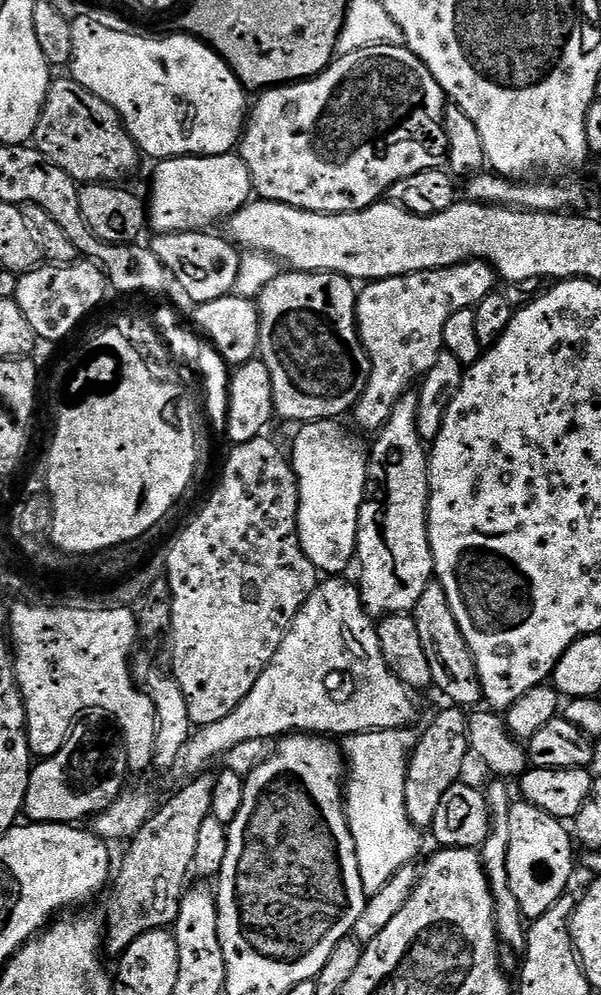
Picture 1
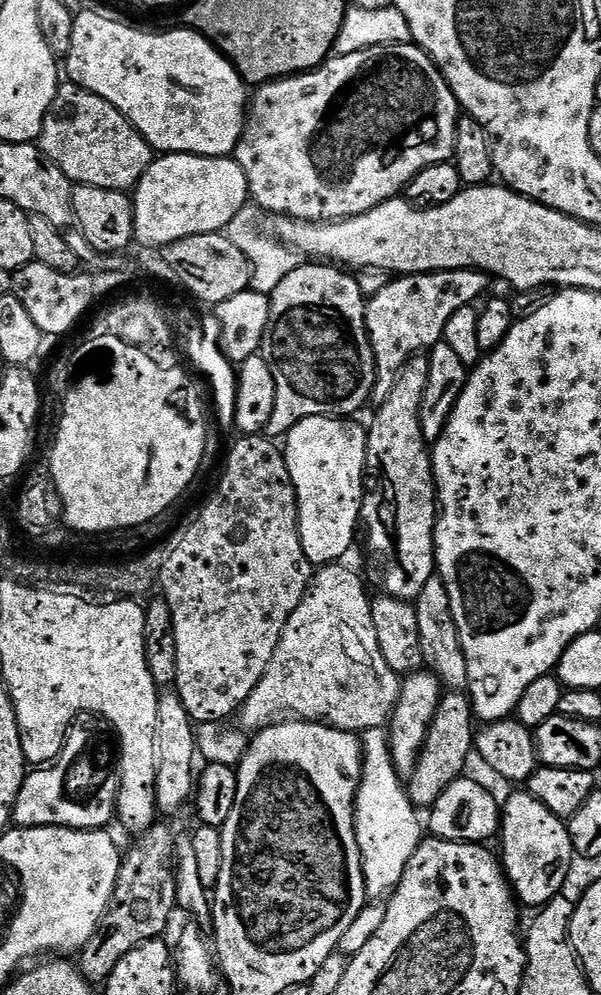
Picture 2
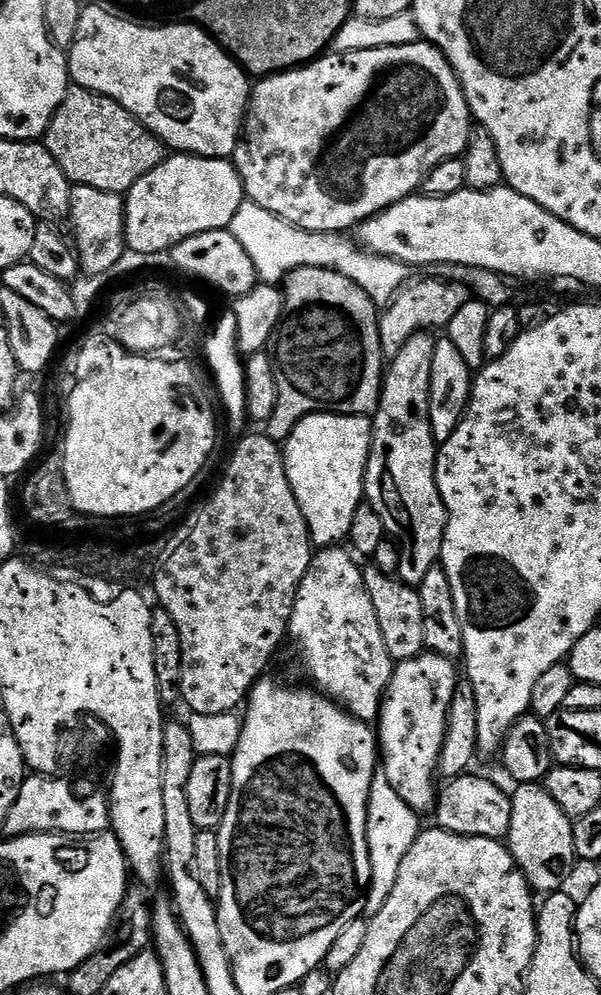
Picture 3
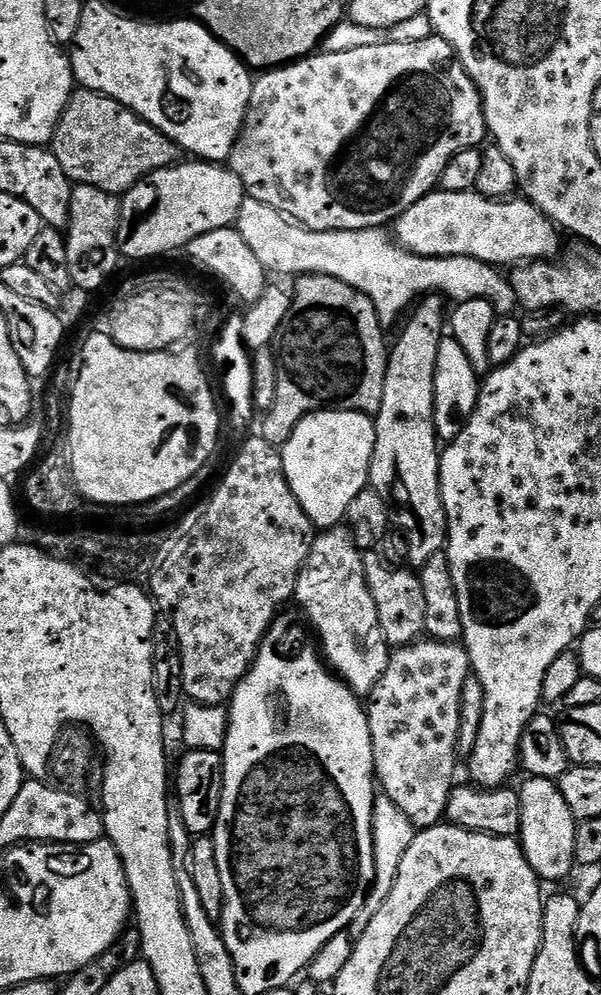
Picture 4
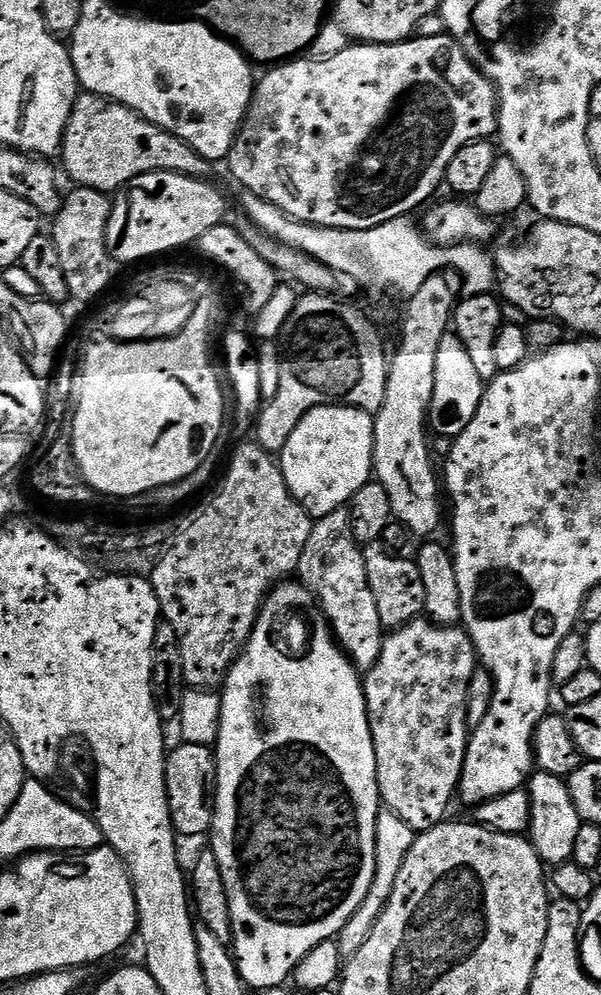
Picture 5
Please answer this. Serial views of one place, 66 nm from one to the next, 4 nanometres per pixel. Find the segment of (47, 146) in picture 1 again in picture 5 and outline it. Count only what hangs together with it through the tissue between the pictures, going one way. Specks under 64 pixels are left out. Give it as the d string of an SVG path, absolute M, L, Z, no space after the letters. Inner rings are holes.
M93 92L77 95L59 155L64 156L64 168L73 185L93 188L105 194L119 193L142 174L173 172L208 178L214 168L213 161L202 158L202 154L182 142L182 138L139 116L134 109L104 96L95 96Z

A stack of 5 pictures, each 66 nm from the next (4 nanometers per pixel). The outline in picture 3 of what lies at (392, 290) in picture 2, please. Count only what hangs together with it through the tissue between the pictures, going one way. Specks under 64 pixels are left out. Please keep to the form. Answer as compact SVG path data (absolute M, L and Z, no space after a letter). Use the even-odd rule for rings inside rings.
M420 280L409 282L401 288L400 293L391 300L379 313L380 322L380 345L385 357L391 358L398 354L403 344L416 336L419 332L436 330L432 328L447 329L450 318L462 310L462 306L470 299L470 292L463 283L445 280Z

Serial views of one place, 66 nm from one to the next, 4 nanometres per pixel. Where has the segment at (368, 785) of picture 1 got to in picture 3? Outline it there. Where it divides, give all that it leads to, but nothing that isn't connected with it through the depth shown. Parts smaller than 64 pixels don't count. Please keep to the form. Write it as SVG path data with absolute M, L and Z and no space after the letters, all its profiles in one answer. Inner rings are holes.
M378 774L372 780L372 789L368 799L368 853L370 854L370 870L372 871L372 880L368 883L368 895L364 901L364 910L369 917L378 914L390 898L390 890L394 890L394 882L398 882L398 870L402 867L402 858L414 846L416 837L422 831L420 825L421 817L402 798L398 798L394 786L383 774Z

